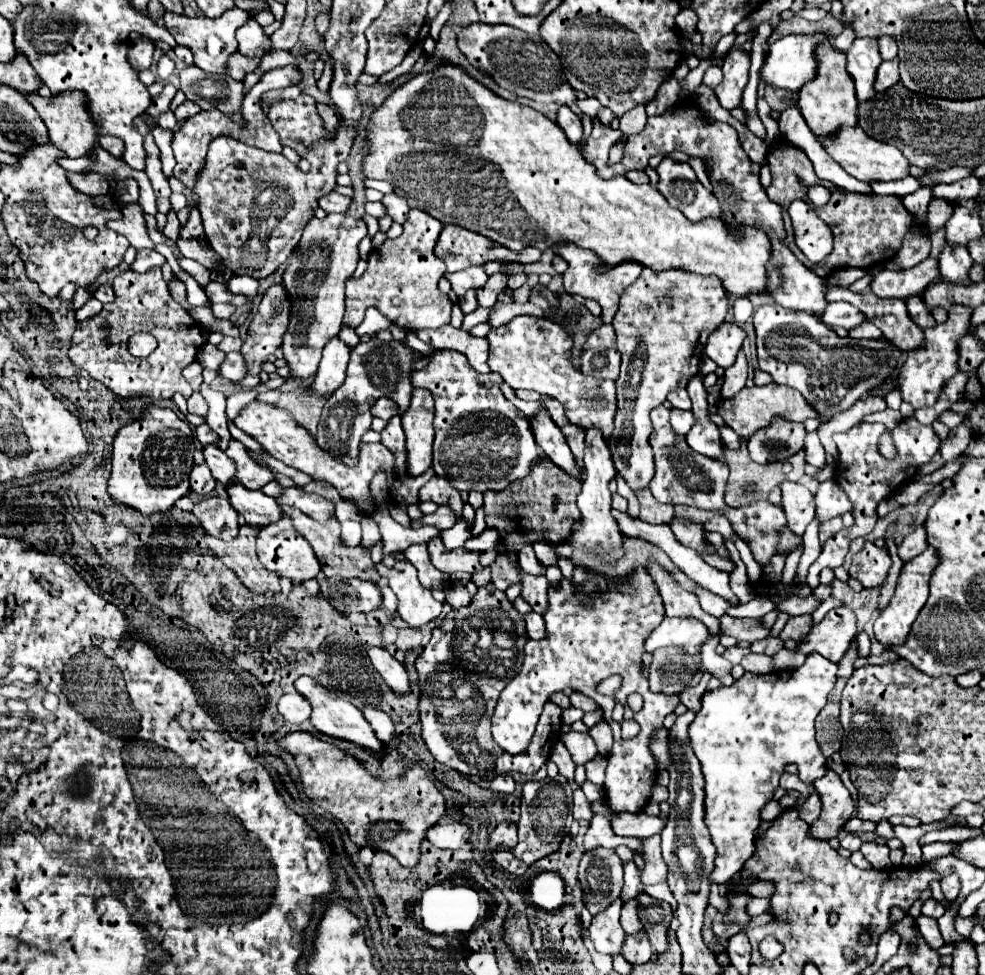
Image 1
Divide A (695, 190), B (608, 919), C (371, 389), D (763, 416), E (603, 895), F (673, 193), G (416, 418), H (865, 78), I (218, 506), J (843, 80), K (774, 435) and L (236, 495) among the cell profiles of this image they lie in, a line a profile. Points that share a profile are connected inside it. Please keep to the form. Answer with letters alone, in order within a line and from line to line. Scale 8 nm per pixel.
A F
B
C
D
E
G
H
I
J
K
L

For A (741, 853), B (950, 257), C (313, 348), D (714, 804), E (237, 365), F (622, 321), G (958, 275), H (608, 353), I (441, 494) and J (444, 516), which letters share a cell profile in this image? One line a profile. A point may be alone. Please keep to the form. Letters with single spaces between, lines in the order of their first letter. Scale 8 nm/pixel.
A D
B G
C
E
F
H
I
J

